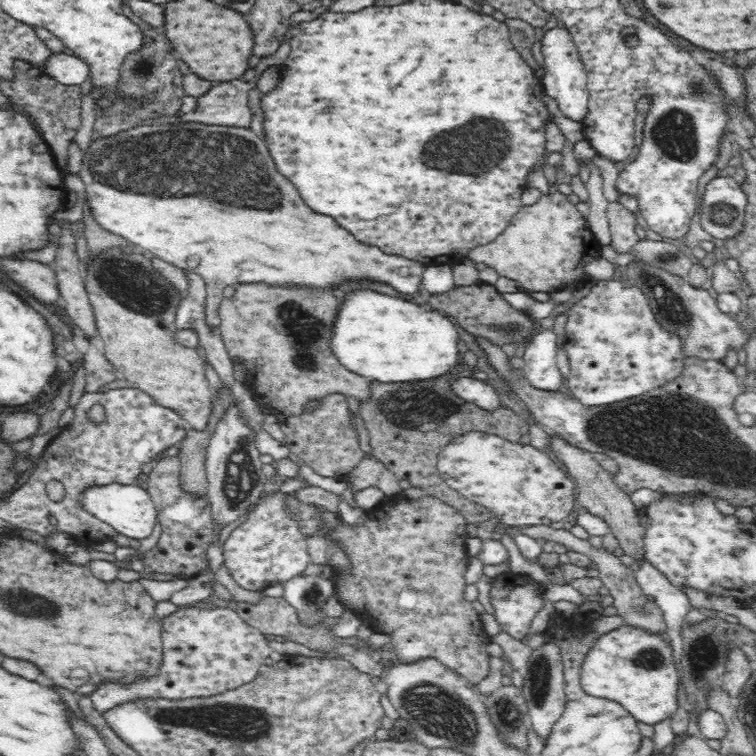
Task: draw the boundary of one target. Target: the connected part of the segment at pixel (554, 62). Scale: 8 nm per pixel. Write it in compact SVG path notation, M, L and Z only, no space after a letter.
M562 25L548 30L542 40L544 77L539 78L546 95L556 100L564 116L578 123L586 117L588 106L587 75L583 70L577 49L570 33Z

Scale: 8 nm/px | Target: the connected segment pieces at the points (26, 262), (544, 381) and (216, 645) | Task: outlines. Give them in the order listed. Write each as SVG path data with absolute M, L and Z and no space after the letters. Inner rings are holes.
M2 258L4 272L44 304L62 303L60 286L57 284L52 265L31 259L8 260Z
M552 329L542 330L525 344L524 380L534 388L546 391L564 389L562 373L558 369L556 346L557 335Z
M212 606L211 609L200 609L195 607L188 607L185 609L179 609L174 614L167 616L163 619L163 625L161 626L161 639L163 640L163 661L162 666L160 666L160 674L156 678L148 678L147 680L136 681L132 685L116 685L116 684L102 684L94 692L89 694L90 700L94 703L94 707L100 714L104 714L107 710L114 708L114 706L121 704L122 702L130 702L133 699L137 700L138 698L146 698L157 696L158 698L192 698L194 696L212 696L212 694L218 694L218 692L224 690L232 690L236 686L242 686L246 682L252 682L258 674L260 668L265 665L265 659L269 657L272 652L272 648L268 645L268 638L262 634L260 629L256 629L250 626L246 621L240 618L240 615L236 613L234 609L230 608L219 608Z

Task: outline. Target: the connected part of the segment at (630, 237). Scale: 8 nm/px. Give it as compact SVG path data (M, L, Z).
M620 201L608 203L606 217L611 234L611 247L618 253L626 253L639 241L636 234L636 213L628 210Z

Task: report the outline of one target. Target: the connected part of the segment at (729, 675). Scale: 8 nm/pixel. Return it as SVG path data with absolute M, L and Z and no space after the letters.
M738 648L730 649L726 656L726 671L723 675L723 689L737 702L743 686L751 676L750 660L745 653Z

